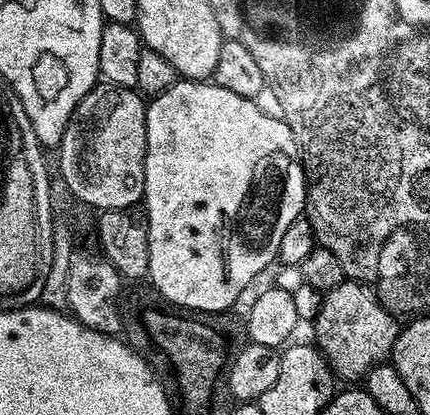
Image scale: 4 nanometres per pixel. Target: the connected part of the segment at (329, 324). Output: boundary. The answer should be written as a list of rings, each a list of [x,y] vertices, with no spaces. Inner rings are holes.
[[[346,279],[339,283],[339,287],[330,289],[322,296],[315,328],[315,344],[328,359],[334,374],[338,378],[346,377],[349,383],[353,383],[356,377],[364,378],[392,354],[399,332],[399,321],[382,307],[369,286]]]

